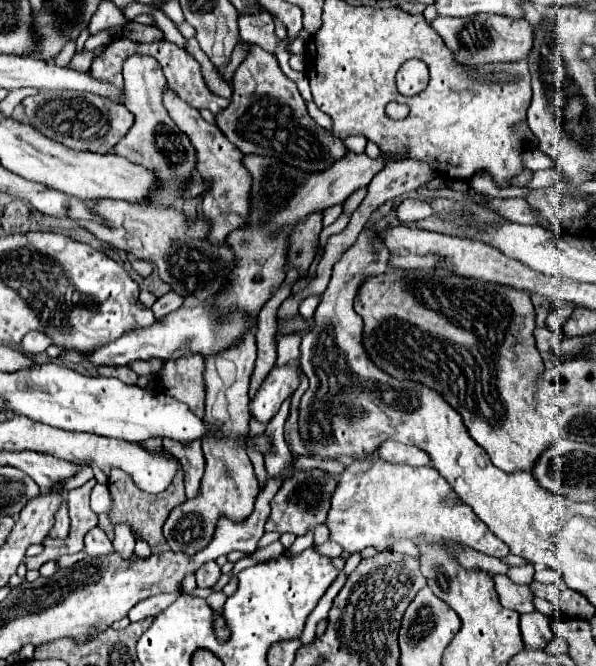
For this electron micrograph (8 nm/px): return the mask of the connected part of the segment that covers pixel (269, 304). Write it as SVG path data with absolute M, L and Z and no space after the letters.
M284 285L279 288L266 300L258 314L258 332L256 332L256 346L258 346L258 358L256 358L256 368L251 376L249 397L252 399L264 378L268 376L270 368L276 364L276 310L280 304L290 296L292 285Z

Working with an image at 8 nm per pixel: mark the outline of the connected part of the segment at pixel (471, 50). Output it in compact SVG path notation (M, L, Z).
M478 14L472 18L434 18L430 24L446 42L446 46L456 54L456 60L482 66L488 62L518 62L528 56L532 48L534 30L528 20L516 20L500 14Z

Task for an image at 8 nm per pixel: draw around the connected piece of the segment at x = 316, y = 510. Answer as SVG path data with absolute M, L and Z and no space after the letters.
M298 470L294 472L292 478L284 482L284 486L278 490L278 494L270 500L272 512L266 522L266 530L276 530L280 534L292 532L296 536L306 534L310 528L324 524L328 516L328 506L330 506L330 496L336 490L336 480L322 472L322 470Z

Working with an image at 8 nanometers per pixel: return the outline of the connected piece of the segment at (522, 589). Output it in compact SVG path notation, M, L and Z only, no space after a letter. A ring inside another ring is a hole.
M494 574L492 580L494 580L494 588L498 592L500 604L504 608L510 608L518 614L534 612L534 604L532 604L534 594L530 592L530 586L518 586L504 574Z

